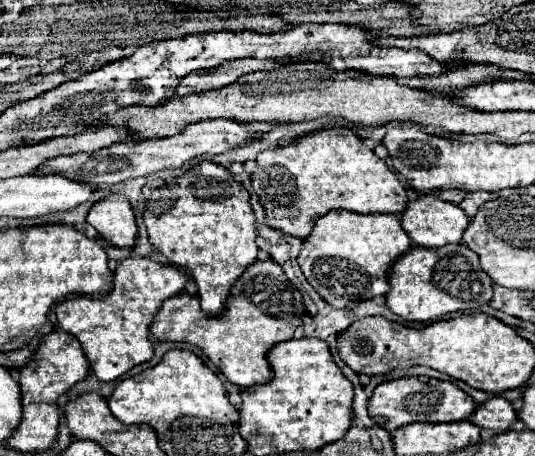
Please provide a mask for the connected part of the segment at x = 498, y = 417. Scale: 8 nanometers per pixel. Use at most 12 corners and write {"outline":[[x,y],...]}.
{"outline":[[492,397],[476,407],[470,421],[502,433],[518,421],[504,397]]}

